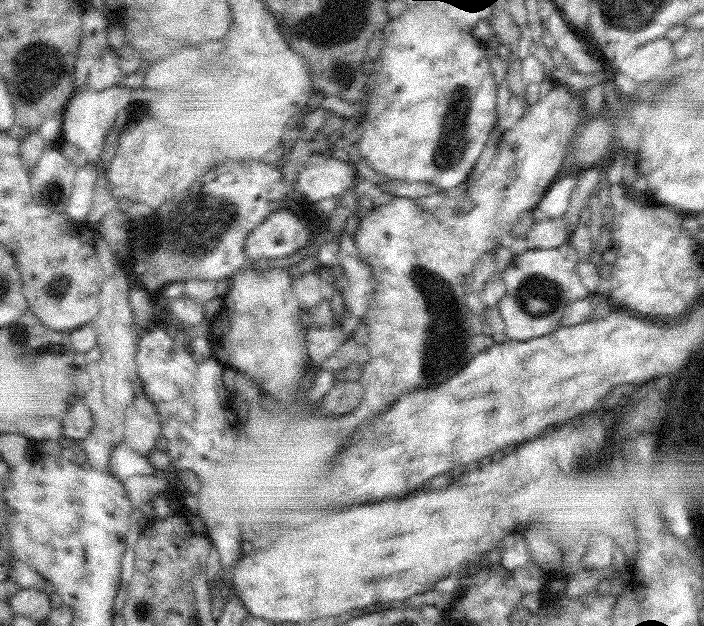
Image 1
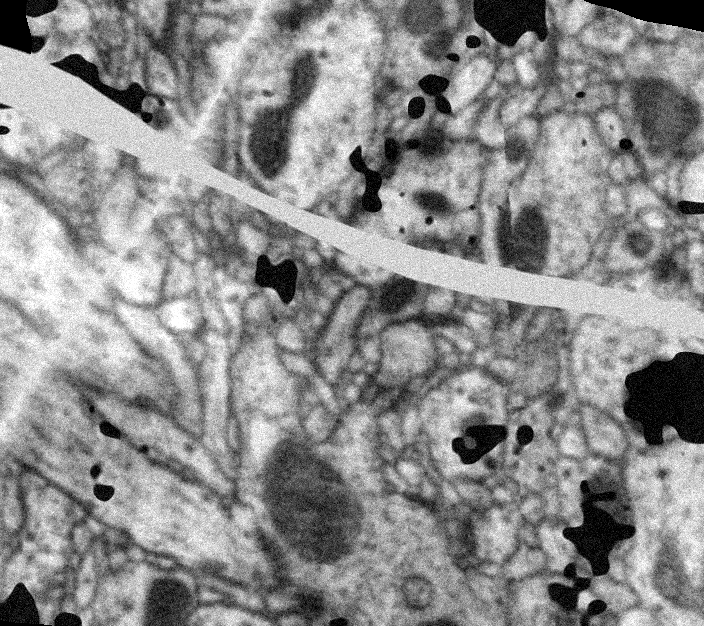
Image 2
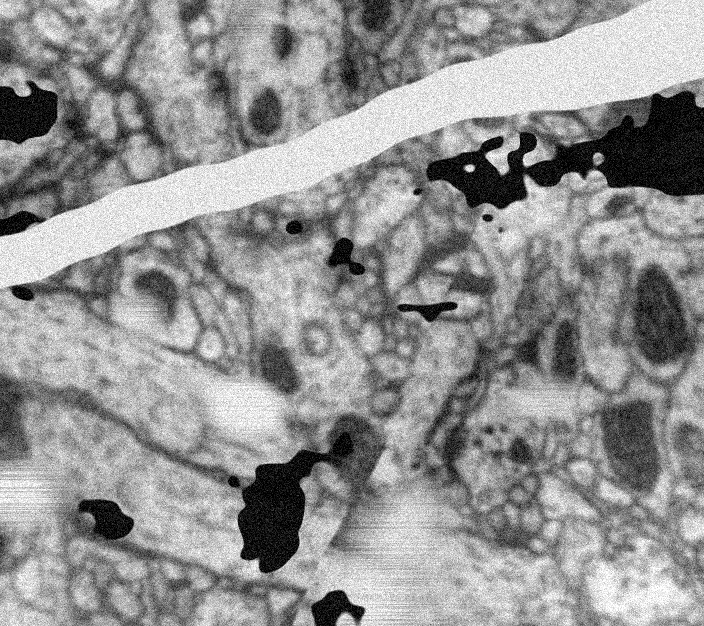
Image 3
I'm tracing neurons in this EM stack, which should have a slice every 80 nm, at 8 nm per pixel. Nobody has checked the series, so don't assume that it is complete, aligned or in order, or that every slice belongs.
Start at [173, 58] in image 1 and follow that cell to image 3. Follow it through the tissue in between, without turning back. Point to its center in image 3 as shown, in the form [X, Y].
[476, 22]

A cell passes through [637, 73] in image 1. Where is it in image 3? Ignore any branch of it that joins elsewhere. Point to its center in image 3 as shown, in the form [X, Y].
[51, 27]

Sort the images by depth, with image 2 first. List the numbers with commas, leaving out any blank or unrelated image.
2, 3, 1

